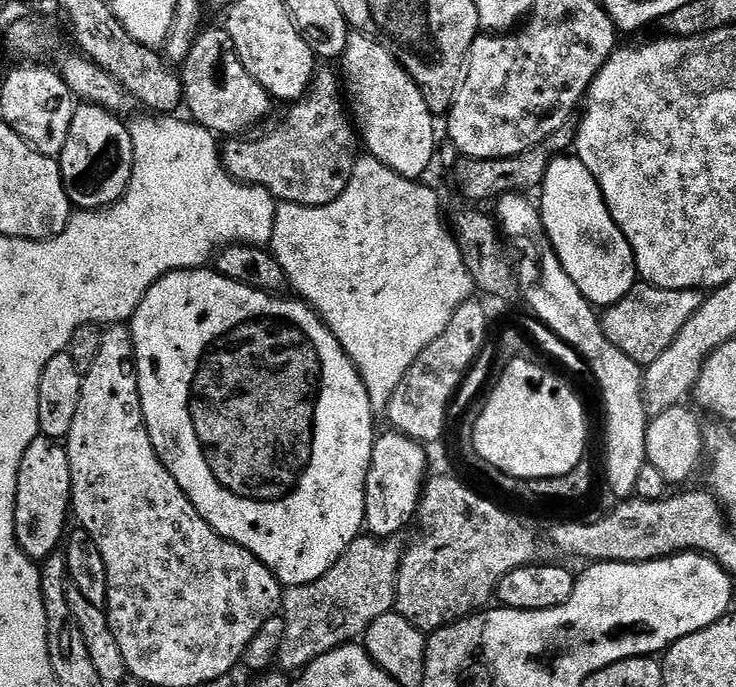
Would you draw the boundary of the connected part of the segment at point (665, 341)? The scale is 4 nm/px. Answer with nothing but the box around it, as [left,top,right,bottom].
[600,282,701,366]

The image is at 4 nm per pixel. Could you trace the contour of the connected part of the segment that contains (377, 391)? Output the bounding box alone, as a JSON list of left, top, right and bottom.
[270,154,474,414]

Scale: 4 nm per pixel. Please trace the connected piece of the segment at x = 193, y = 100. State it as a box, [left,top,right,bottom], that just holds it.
[179,27,273,137]

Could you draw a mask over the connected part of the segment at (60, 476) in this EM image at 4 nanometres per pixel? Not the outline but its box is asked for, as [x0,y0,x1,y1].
[14,435,72,562]

